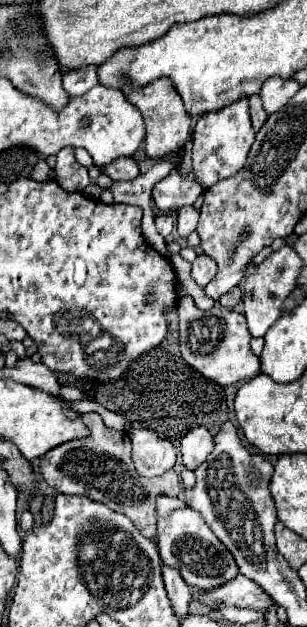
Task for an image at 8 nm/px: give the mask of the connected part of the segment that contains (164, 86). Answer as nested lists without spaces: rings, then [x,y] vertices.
[[[163,77],[163,79],[157,79],[155,83],[149,83],[149,85],[141,87],[141,89],[129,87],[129,83],[127,83],[123,87],[123,93],[125,93],[127,101],[133,103],[145,119],[145,125],[147,125],[145,143],[147,143],[147,155],[151,159],[169,157],[191,139],[191,119],[189,119],[189,113],[183,107],[183,101],[181,101],[179,93],[175,91],[171,79]]]

